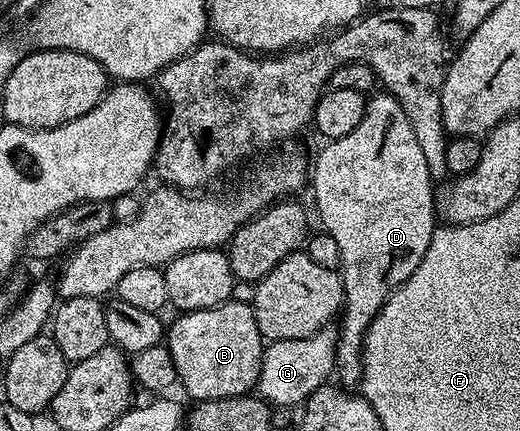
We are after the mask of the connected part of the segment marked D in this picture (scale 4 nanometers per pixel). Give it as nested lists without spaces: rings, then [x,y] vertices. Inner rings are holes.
[[[379,92],[368,97],[361,124],[357,124],[357,128],[353,128],[349,136],[330,139],[324,146],[327,147],[313,158],[309,190],[315,193],[315,210],[319,213],[320,224],[323,225],[320,227],[329,236],[333,236],[337,249],[341,251],[339,270],[343,280],[343,326],[338,327],[335,374],[344,387],[355,388],[360,385],[363,376],[363,337],[367,334],[369,324],[375,319],[388,296],[402,282],[409,280],[413,272],[417,272],[429,248],[431,237],[435,235],[437,190],[436,187],[431,187],[433,179],[429,164],[425,160],[425,152],[421,152],[421,144],[417,144],[413,124],[409,124],[405,108],[401,108],[401,104],[392,94]]]

